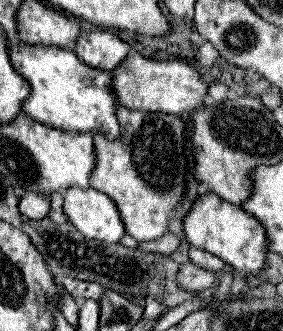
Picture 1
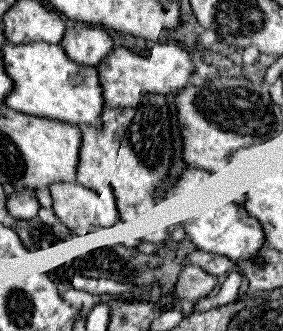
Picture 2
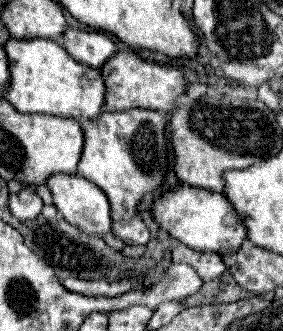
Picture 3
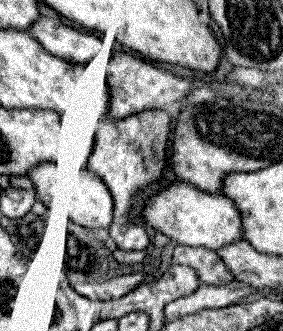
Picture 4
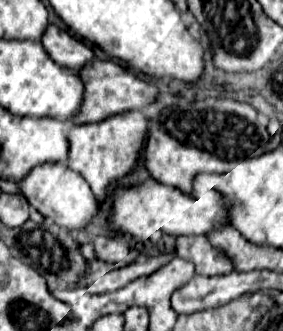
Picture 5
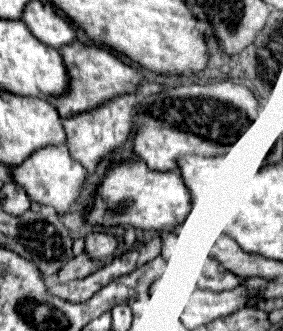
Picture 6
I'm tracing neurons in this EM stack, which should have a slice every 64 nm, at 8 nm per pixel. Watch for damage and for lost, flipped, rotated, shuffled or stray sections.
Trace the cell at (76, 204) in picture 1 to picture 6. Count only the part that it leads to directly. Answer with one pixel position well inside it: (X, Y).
(52, 177)

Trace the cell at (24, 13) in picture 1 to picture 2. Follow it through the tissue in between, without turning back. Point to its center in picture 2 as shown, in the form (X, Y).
(29, 22)

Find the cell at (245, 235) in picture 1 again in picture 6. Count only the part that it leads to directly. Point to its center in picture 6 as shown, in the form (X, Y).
(129, 194)

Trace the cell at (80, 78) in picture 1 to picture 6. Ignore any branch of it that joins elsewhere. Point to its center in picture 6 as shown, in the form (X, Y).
(5, 53)

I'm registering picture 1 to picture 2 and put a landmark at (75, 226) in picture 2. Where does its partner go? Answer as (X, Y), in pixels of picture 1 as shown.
(81, 224)

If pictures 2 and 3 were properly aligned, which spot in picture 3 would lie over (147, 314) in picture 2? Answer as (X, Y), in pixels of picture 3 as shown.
(139, 313)

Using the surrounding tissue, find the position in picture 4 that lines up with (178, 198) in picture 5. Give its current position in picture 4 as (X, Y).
(195, 194)

